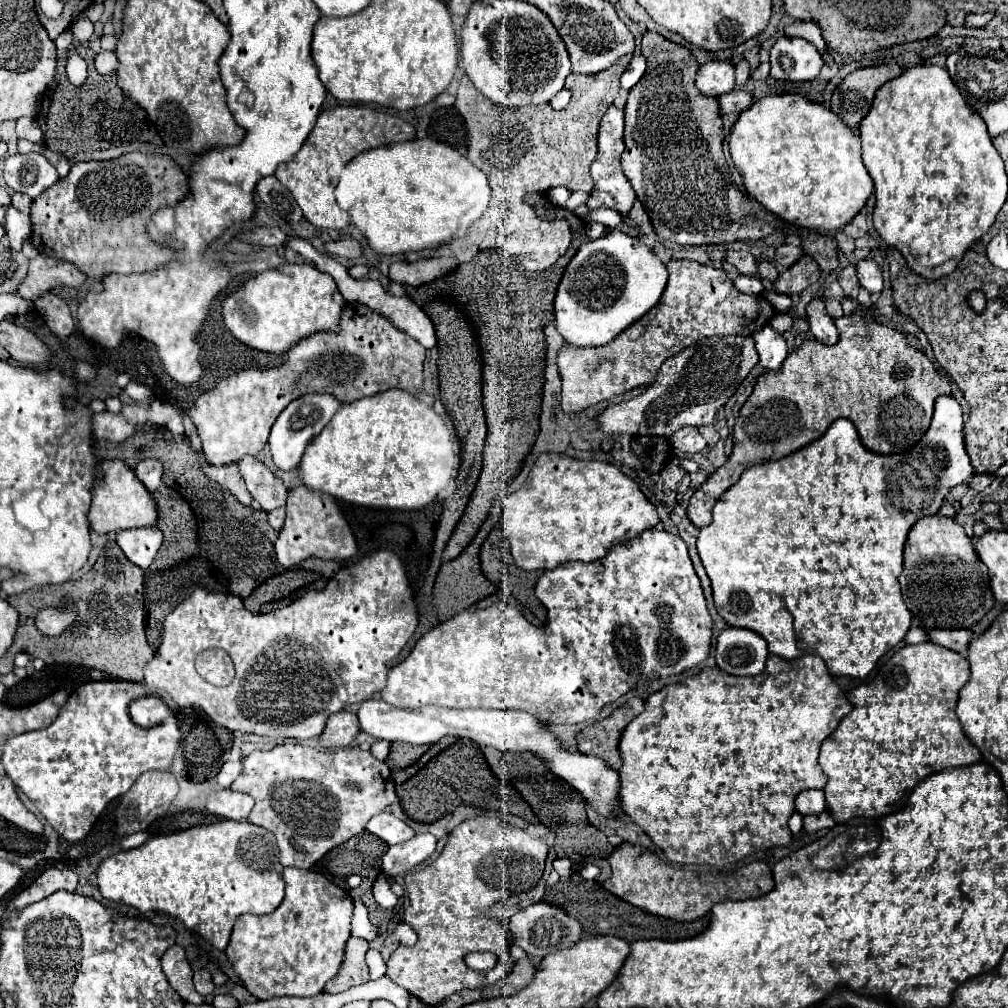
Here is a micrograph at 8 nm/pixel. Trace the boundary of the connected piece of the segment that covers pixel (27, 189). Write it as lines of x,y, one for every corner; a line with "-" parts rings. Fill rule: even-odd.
29,153
11,155
5,161
3,179
11,191
19,191
35,199
59,181
59,173
43,155

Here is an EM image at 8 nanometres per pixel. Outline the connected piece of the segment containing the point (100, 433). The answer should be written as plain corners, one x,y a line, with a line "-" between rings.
103,411
103,413
95,415
95,417
91,417
91,429
93,429
95,437
99,437
99,439
121,443
127,437
131,437
137,427
127,423
123,415

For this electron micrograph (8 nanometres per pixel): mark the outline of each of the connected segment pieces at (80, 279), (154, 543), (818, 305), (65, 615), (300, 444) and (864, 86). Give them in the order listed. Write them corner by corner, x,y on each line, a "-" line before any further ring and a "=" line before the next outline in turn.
39,255
29,263
29,273
25,281
19,285
17,293
28,301
35,301
41,291
51,291
59,285
65,287
81,287
87,281
87,275
79,271
75,265
67,261
59,261
55,257
=
141,527
121,531
115,541
131,563
135,563
141,569
149,569
151,561
155,559
155,553
161,547
163,535
157,527
=
820,298
811,299
807,305
807,321
811,333
825,345
833,345
837,341
837,327
829,317
825,303
=
47,607
43,609
37,619
35,619
35,625
37,629
43,633
43,635
49,635
49,637
57,637
61,635
73,621
75,621
75,611
71,609
55,609
55,607
=
303,395
295,401
291,401
283,413
277,417
271,435
269,435
269,449
271,449
271,459
279,471
293,471
299,467
301,457
305,447
311,443
315,435
319,435
325,425
331,421
331,417
337,413
341,407
339,401
335,401
331,395
=
897,63
863,67
849,73
833,91
831,111
837,113
851,129
857,129
871,107
877,87
895,79
899,73
901,67

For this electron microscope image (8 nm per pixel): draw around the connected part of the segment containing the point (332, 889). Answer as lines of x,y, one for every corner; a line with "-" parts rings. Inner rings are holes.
287,867
283,871
283,879
287,885
283,903
269,915
239,915
229,945
225,949
245,989
251,991
257,999
311,997
321,993
325,983
339,975
345,959
345,945
351,935
353,899
349,897
347,891
312,869

